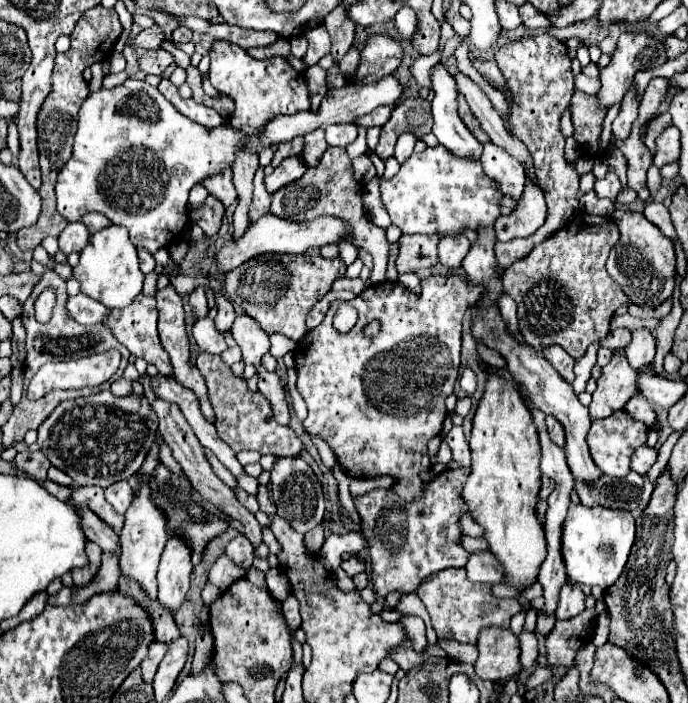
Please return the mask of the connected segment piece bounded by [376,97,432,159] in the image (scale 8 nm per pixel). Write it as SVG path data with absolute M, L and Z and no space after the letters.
M408 97L394 105L390 121L382 127L380 141L376 145L376 155L388 159L394 155L394 145L402 133L414 133L416 139L422 139L432 129L432 111L430 103L420 97Z

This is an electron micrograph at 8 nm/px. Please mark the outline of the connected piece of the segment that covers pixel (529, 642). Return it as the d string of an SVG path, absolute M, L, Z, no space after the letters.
M522 631L519 635L520 641L520 662L522 663L522 671L531 668L538 657L538 641L534 632Z

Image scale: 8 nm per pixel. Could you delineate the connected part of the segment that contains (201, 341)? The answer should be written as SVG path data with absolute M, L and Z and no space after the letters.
M204 317L204 319L196 321L196 325L194 325L194 339L198 341L198 345L204 351L210 351L210 353L216 353L216 355L220 355L222 351L228 349L224 337L220 333L216 333L214 321L210 317Z

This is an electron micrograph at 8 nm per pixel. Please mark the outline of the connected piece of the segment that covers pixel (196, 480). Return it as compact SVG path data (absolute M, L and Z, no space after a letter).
M156 399L156 401L152 403L152 409L156 411L156 415L158 415L158 419L160 419L160 427L158 427L158 429L160 429L162 437L164 437L164 441L166 441L168 447L172 449L174 459L182 465L182 469L184 469L184 473L186 473L186 477L188 477L191 484L194 485L194 489L196 489L204 499L212 501L220 511L224 511L226 515L232 515L234 519L238 519L238 521L246 527L246 537L248 537L254 545L260 545L260 543L262 543L262 529L260 529L256 517L254 517L246 507L240 505L240 501L236 499L236 493L234 493L230 487L226 487L215 475L212 467L210 467L210 463L206 461L204 447L200 445L200 441L198 441L196 435L192 433L192 427L188 425L188 421L184 419L184 415L180 413L180 407L174 405L174 403Z

